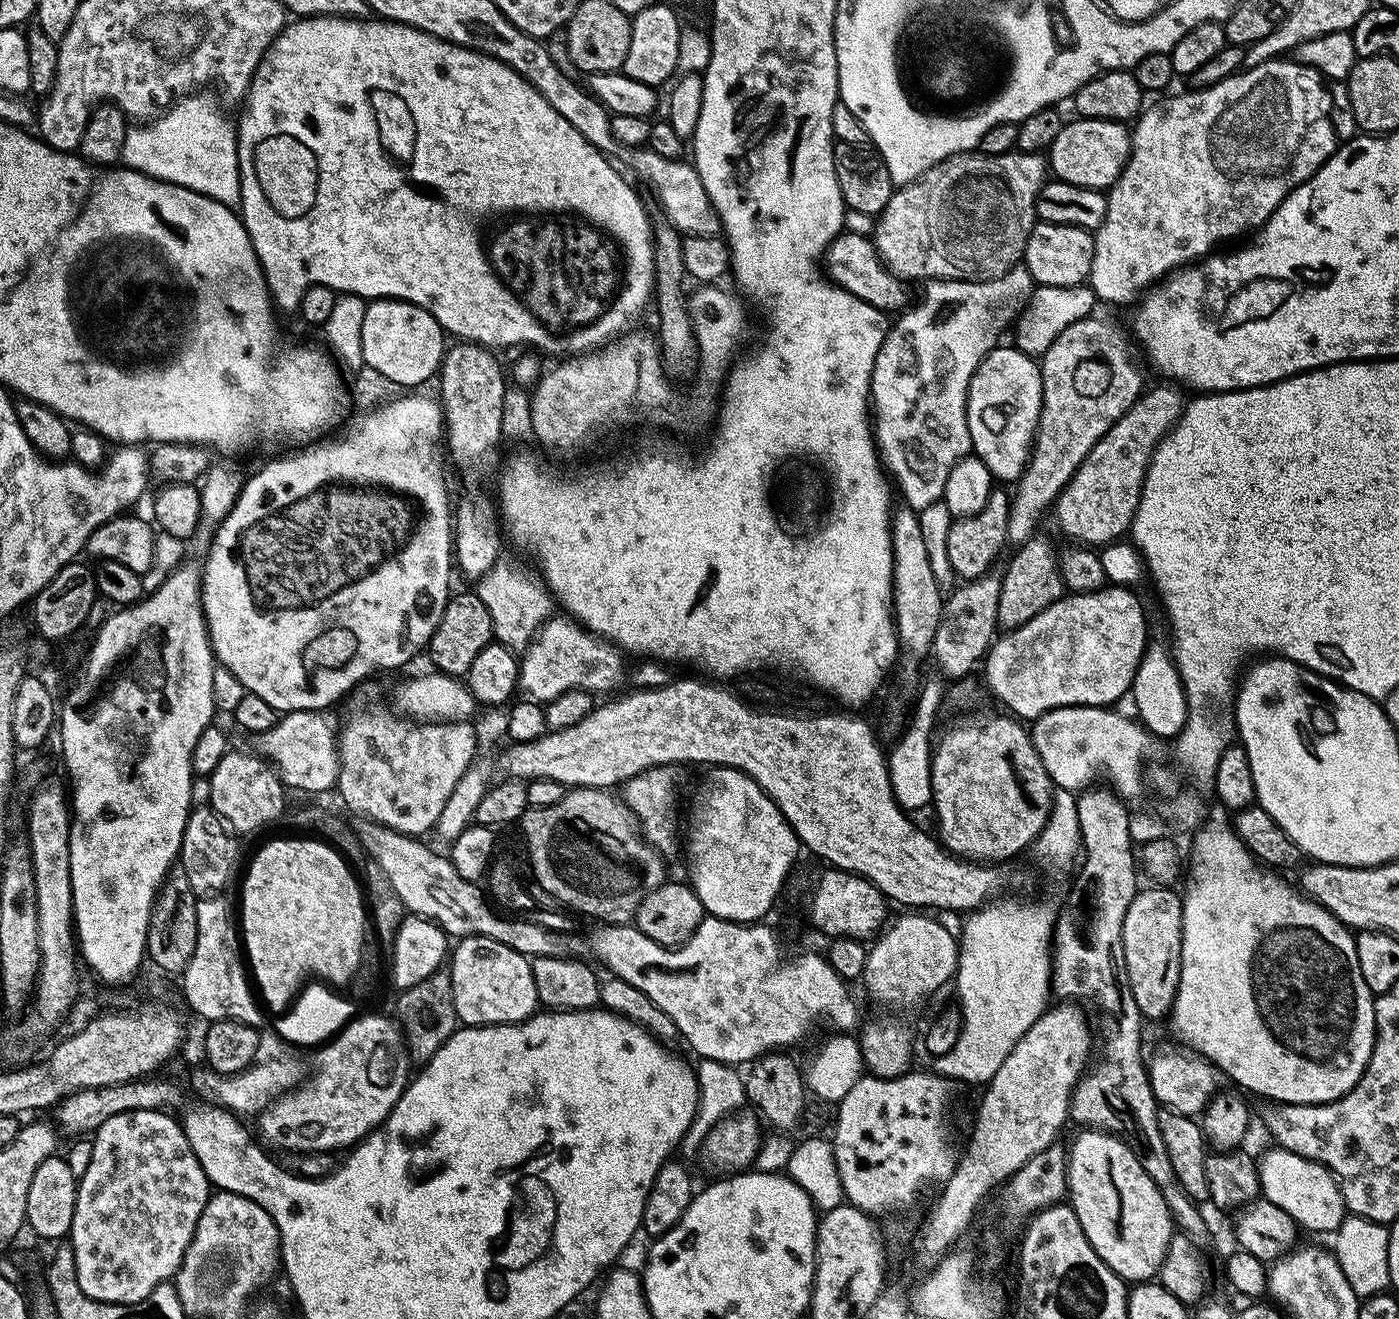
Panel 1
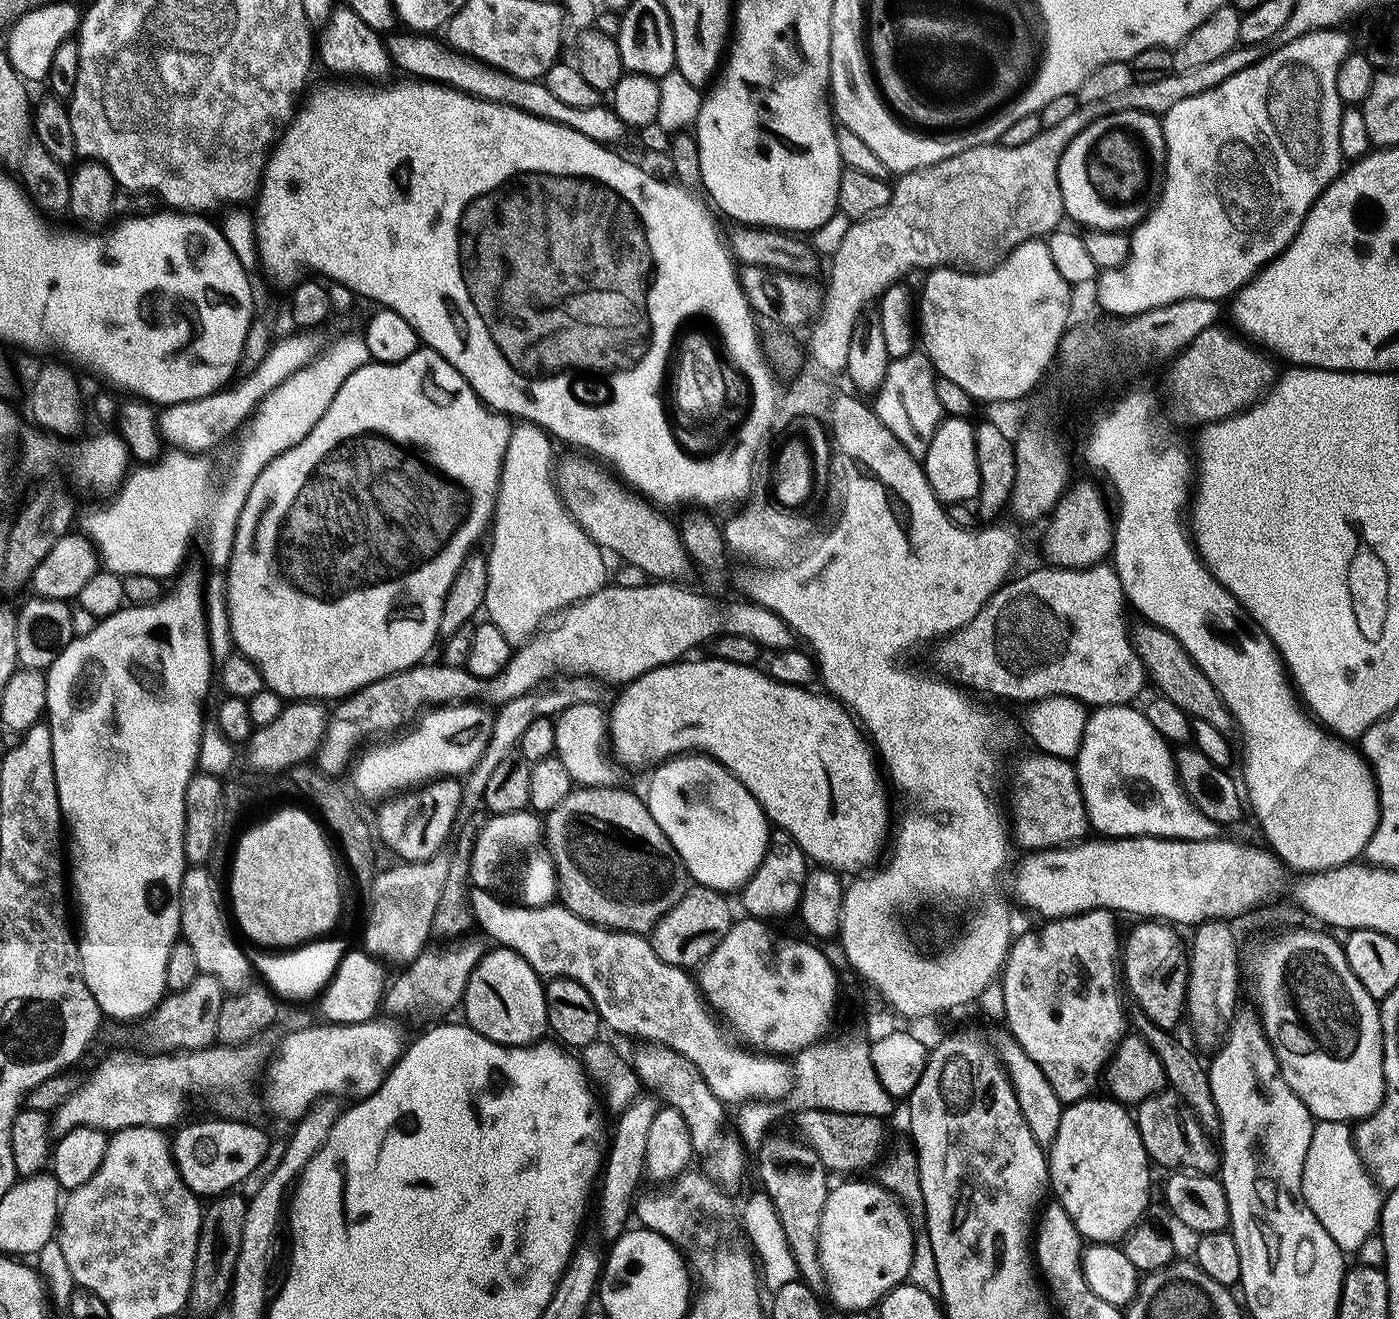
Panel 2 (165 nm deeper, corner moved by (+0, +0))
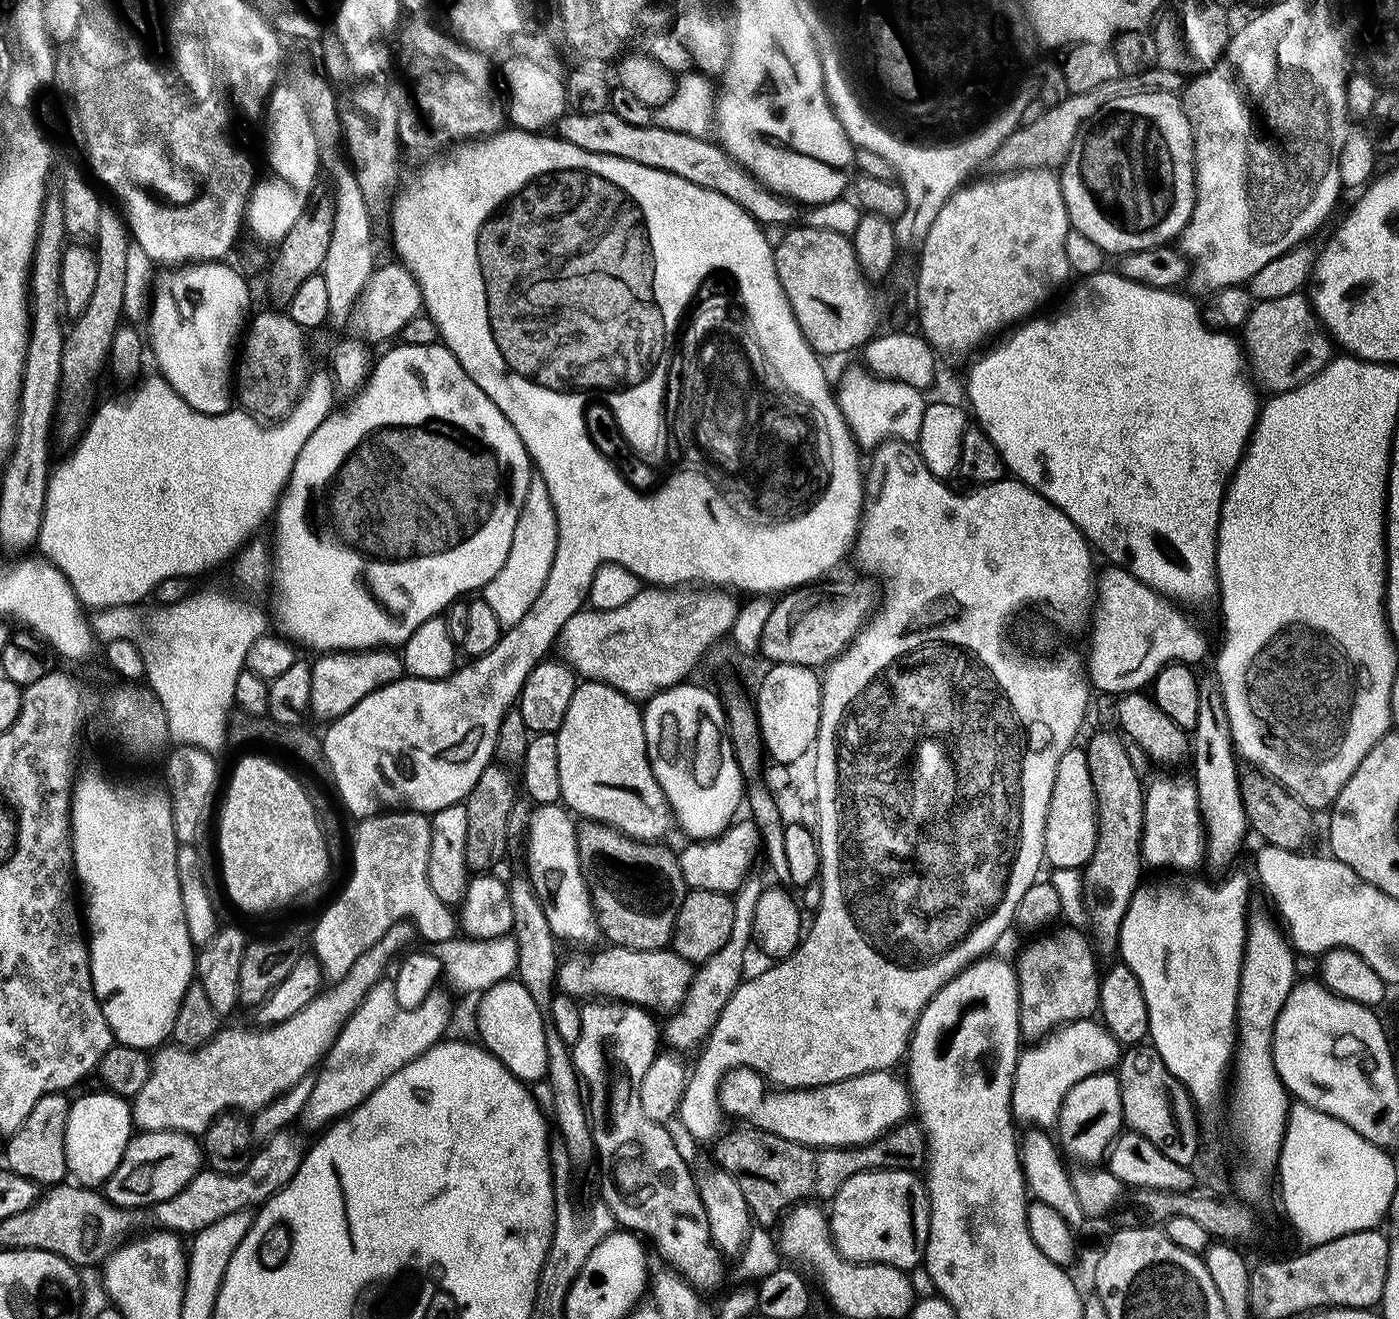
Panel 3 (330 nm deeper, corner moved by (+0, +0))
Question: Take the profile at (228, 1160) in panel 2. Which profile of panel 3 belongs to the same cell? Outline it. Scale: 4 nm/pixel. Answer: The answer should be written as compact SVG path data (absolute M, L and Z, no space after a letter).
M138 1132L132 1136L121 1162L106 1180L104 1195L113 1206L119 1208L135 1210L150 1208L181 1192L201 1171L203 1164L203 1147L191 1133Z

